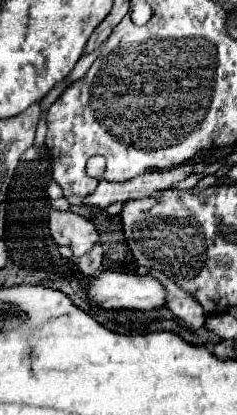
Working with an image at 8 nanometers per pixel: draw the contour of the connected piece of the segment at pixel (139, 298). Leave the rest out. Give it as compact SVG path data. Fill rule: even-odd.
M105 270L87 284L91 304L103 310L153 310L165 306L165 288L151 276Z

